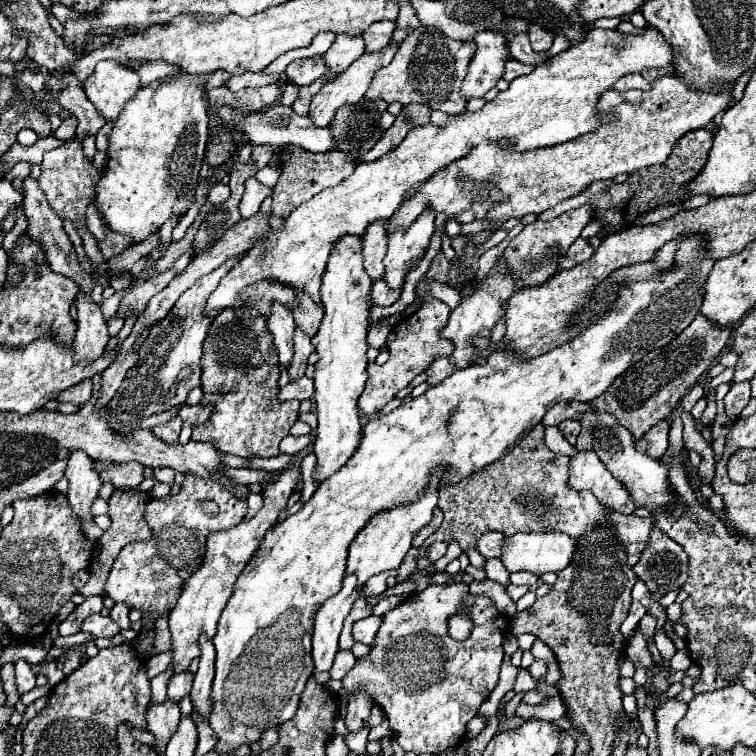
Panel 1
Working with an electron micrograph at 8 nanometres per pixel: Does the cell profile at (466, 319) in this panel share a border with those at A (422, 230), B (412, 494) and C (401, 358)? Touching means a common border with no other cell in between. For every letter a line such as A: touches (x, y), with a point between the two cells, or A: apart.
A: apart
B: touches (451, 374)
C: touches (444, 338)

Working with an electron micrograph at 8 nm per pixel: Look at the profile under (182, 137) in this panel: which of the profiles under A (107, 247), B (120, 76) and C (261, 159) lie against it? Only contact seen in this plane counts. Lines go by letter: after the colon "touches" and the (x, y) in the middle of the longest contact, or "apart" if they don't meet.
A: touches (122, 234)
B: touches (126, 102)
C: apart

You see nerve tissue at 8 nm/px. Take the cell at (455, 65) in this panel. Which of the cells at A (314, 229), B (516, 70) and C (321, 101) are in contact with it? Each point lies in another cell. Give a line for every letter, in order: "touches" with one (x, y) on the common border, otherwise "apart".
A: touches (457, 114)
B: apart
C: touches (381, 68)

